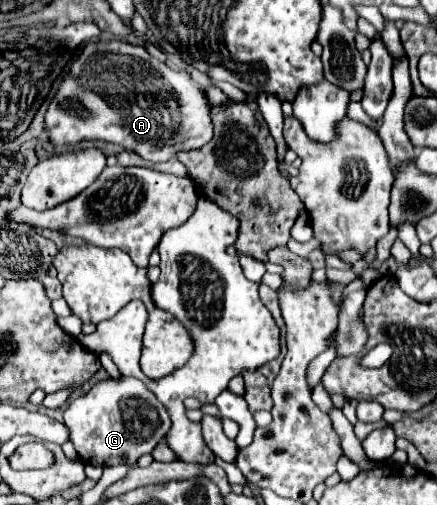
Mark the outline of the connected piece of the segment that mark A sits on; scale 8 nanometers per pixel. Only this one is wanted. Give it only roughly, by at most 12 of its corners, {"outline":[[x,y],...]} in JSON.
{"outline":[[139,44],[81,48],[47,106],[53,146],[147,160],[213,136],[203,88]]}

